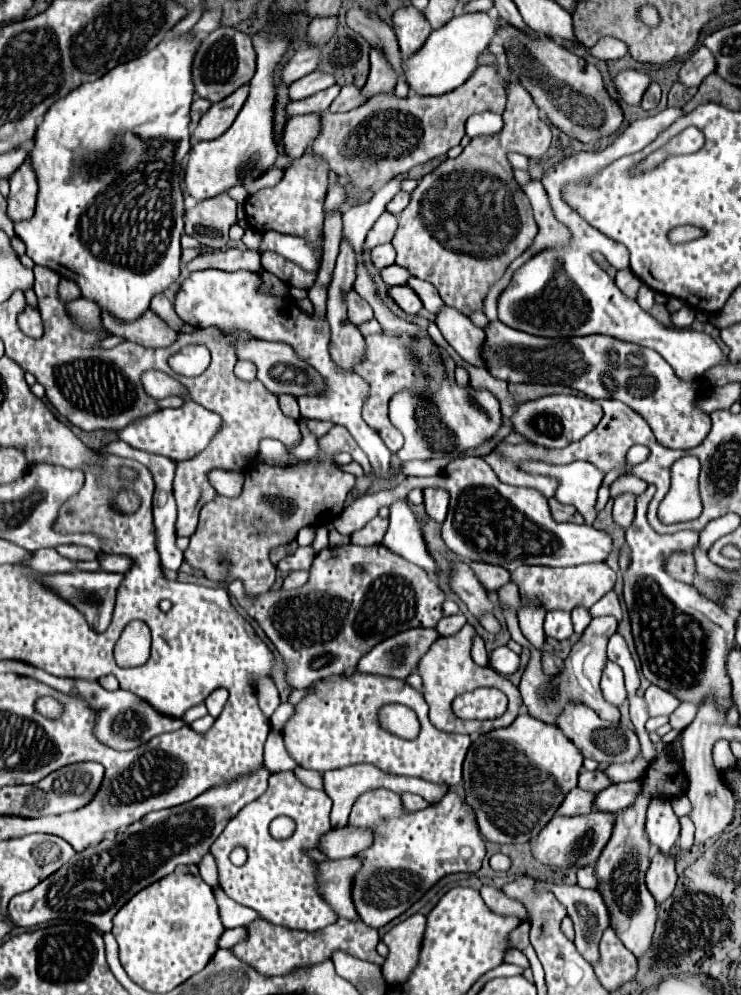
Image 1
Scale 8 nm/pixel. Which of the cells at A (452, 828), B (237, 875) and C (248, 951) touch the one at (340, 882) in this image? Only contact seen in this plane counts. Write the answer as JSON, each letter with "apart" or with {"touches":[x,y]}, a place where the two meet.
{"A":{"touches":[351,888]},"B":{"touches":[321,893]},"C":{"touches":[349,919]}}

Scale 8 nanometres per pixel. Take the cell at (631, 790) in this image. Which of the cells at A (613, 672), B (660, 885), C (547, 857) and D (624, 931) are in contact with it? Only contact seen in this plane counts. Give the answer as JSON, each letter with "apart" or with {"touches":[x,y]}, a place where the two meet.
{"A":"apart","B":"apart","C":{"touches":[605,811]},"D":{"touches":[630,804]}}

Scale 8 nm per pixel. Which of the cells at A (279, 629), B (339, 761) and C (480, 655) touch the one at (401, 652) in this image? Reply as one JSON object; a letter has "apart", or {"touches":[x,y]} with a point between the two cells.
{"A":{"touches":[389,637]},"B":{"touches":[379,675]},"C":"apart"}

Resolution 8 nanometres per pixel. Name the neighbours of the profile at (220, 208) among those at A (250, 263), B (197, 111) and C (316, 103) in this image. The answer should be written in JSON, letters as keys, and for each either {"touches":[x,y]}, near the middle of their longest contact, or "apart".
{"A":{"touches":[221,249]},"B":"apart","C":"apart"}

